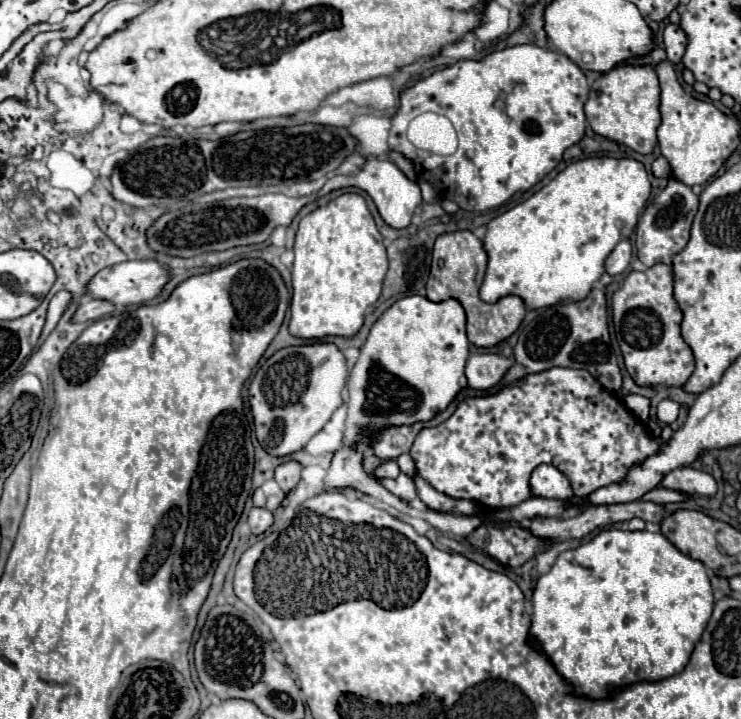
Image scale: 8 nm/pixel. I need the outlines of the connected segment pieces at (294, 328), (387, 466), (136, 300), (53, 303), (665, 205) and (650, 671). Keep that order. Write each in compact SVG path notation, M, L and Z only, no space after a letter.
M346 192L306 214L300 220L294 254L290 334L306 340L354 336L364 322L366 308L378 300L388 270L386 248L366 200Z
M388 460L388 462L382 462L382 464L376 468L374 474L376 474L376 476L398 476L398 474L400 474L400 468L398 468L398 464L396 464L394 460Z
M128 260L128 262L122 262L122 264L114 264L114 266L108 266L104 270L100 270L86 286L86 294L92 296L92 298L98 298L98 300L108 300L112 304L122 304L122 306L128 306L128 304L144 304L152 298L156 298L162 290L162 286L168 282L168 270L166 266L158 264L156 260Z
M64 290L52 296L52 300L48 304L48 312L46 312L46 322L44 322L44 328L42 328L42 334L40 334L40 342L50 334L50 330L54 330L56 322L60 320L62 312L66 310L68 302L70 302L70 294L66 294Z
M670 178L668 186L654 198L654 202L646 206L644 214L638 220L636 250L640 262L646 266L654 266L658 262L672 264L674 254L678 254L690 238L690 226L696 210L698 210L698 196L692 192L692 188L686 186L684 182L678 182L676 178Z
M608 528L602 530L598 534L598 538L592 538L586 544L580 544L574 550L566 550L558 556L558 560L554 562L552 570L542 574L536 582L534 588L534 612L532 612L532 630L530 634L538 640L540 650L550 658L550 662L556 666L556 670L574 686L576 694L584 694L588 698L606 698L612 690L610 688L622 688L640 680L662 680L668 676L674 676L678 672L684 670L684 666L688 664L688 658L696 646L696 642L700 640L710 614L712 614L712 606L714 606L714 598L712 598L712 586L708 580L708 574L704 570L704 564L682 554L672 542L668 542L666 536L662 536L660 532L624 532L624 530L616 530L616 528Z

